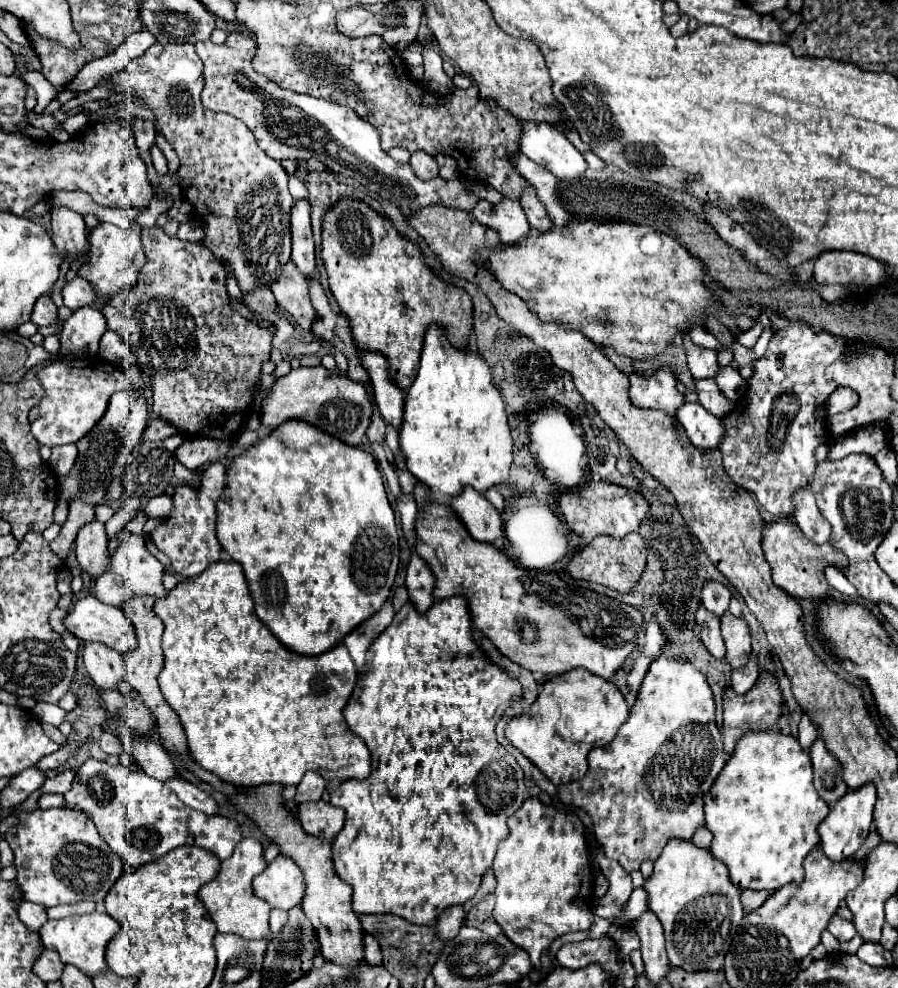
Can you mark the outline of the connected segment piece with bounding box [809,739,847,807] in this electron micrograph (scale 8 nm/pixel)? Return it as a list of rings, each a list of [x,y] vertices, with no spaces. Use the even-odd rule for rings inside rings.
[[[817,739],[809,751],[811,763],[813,763],[813,783],[819,793],[819,797],[831,807],[837,803],[845,793],[845,781],[841,779],[841,767],[837,767],[837,759],[825,751],[825,743]]]

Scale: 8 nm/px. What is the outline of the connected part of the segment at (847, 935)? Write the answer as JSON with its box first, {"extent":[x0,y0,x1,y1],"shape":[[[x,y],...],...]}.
{"extent":[827,915,857,943],"shape":[[[833,915],[833,919],[829,921],[829,927],[827,927],[827,929],[837,937],[837,941],[839,941],[839,943],[845,943],[845,941],[853,939],[853,937],[855,937],[855,933],[857,933],[851,921],[845,921],[845,919],[837,917],[837,915]]]}

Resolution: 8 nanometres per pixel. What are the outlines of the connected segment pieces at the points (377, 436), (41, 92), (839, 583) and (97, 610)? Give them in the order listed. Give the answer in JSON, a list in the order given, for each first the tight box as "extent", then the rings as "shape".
[{"extent":[367,407,385,441],"shape":[[[375,407],[373,417],[371,417],[371,425],[369,425],[369,431],[367,431],[367,439],[369,441],[383,441],[383,437],[385,437],[385,421]]]},{"extent":[23,71,59,111],"shape":[[[27,71],[27,75],[23,75],[23,79],[37,91],[39,101],[37,101],[35,111],[43,111],[59,95],[59,89],[55,89],[39,71]]]},{"extent":[825,565,857,599],"shape":[[[827,565],[827,567],[825,567],[825,579],[829,581],[829,585],[831,585],[837,593],[841,593],[841,595],[845,595],[845,597],[849,597],[849,599],[855,599],[855,597],[857,597],[857,589],[847,581],[847,577],[845,577],[841,571],[837,571],[835,565]]]},{"extent":[63,595,137,655],"shape":[[[87,595],[87,597],[79,599],[73,605],[71,613],[63,619],[63,625],[67,627],[69,633],[73,633],[83,643],[105,643],[109,649],[115,649],[121,655],[127,655],[129,651],[133,651],[137,647],[137,635],[133,631],[133,625],[129,621],[129,617],[121,609],[115,609],[115,607],[109,607],[109,605],[101,603],[93,595]]]}]

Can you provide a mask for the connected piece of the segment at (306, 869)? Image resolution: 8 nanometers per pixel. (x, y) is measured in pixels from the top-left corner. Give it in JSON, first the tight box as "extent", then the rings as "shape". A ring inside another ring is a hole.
{"extent":[229,787,365,969],"shape":[[[253,787],[249,789],[249,795],[245,789],[241,791],[243,795],[235,795],[233,799],[229,797],[229,803],[243,811],[253,821],[253,825],[281,849],[283,855],[291,857],[299,865],[305,875],[305,897],[301,901],[301,907],[317,931],[323,959],[351,969],[361,965],[365,961],[363,929],[351,907],[353,891],[347,883],[341,883],[341,879],[337,879],[337,873],[333,869],[331,843],[325,839],[311,837],[303,831],[301,823],[291,817],[291,811],[283,807],[283,787]]]}

